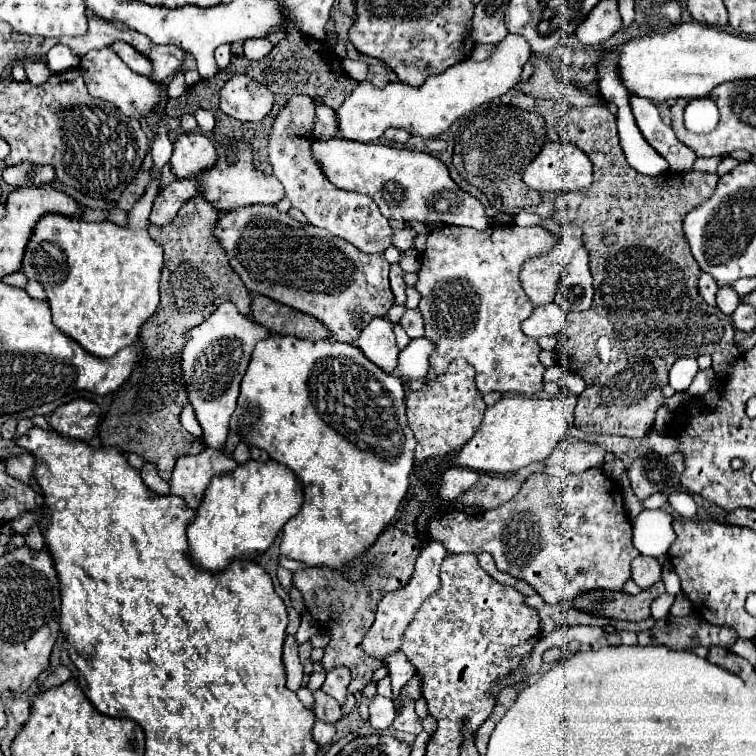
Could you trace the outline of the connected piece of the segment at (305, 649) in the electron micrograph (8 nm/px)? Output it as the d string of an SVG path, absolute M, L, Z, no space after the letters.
M307 641L307 643L301 643L299 645L299 659L301 659L301 663L303 663L303 667L305 667L305 673L311 673L313 671L313 663L311 663L311 651L313 651L313 645Z

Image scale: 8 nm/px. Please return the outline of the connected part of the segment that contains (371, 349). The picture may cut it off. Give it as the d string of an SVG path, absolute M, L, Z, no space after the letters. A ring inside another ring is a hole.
M375 317L371 323L361 331L357 339L357 347L369 355L369 359L379 365L383 371L393 373L397 365L397 343L387 317Z

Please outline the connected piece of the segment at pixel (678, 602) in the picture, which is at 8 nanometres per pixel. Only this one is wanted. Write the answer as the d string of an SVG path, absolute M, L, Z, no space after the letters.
M679 592L675 596L675 601L670 609L670 615L673 617L683 617L691 614L693 611L693 606L691 601L683 594Z

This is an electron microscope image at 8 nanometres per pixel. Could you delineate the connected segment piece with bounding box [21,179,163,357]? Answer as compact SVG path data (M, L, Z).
M153 179L145 195L129 211L129 223L123 227L111 221L85 223L81 219L69 219L65 215L53 213L37 221L37 227L33 229L33 235L27 243L21 271L29 279L35 279L45 287L55 327L59 327L65 335L75 339L81 347L85 347L85 351L89 351L95 357L113 357L119 349L135 343L139 327L157 309L163 251L161 245L157 245L149 237L147 231L151 203L157 191L159 191L159 179Z

